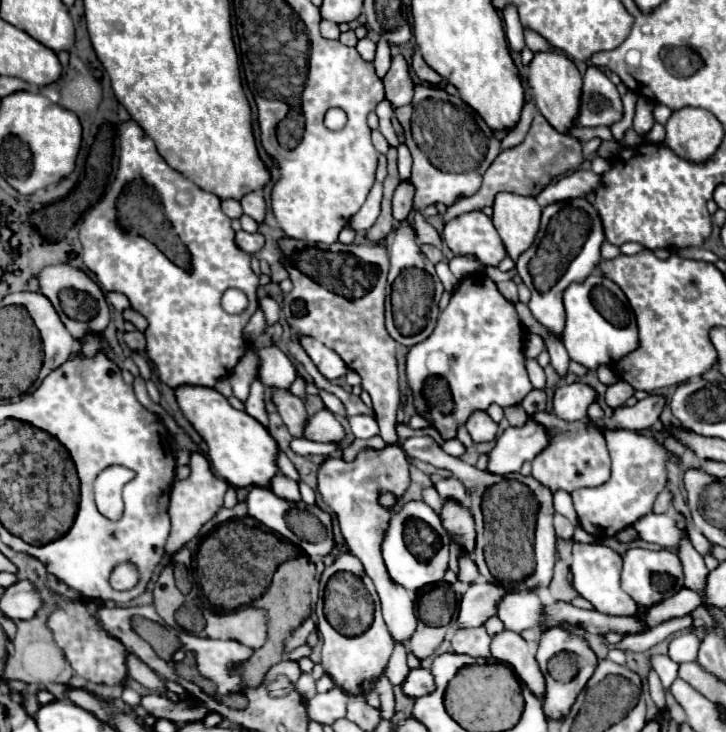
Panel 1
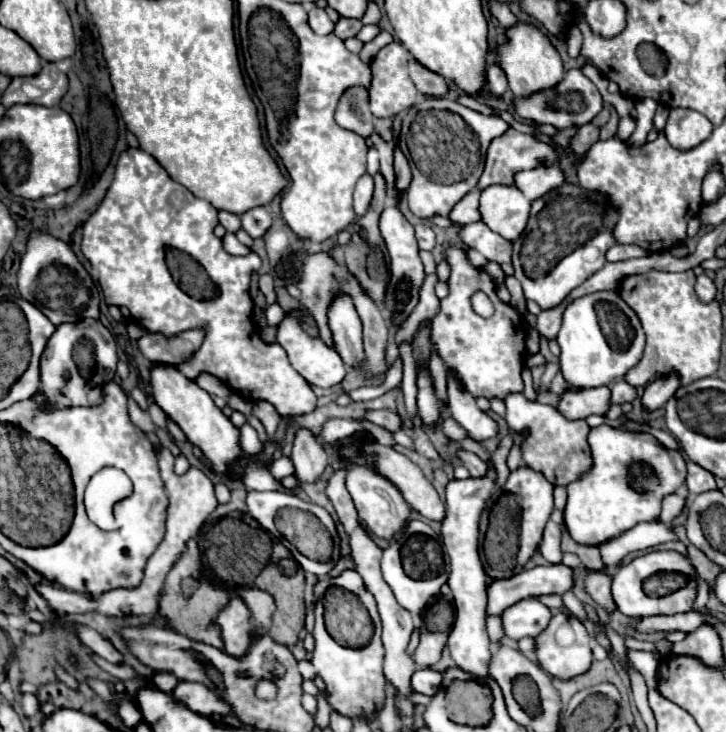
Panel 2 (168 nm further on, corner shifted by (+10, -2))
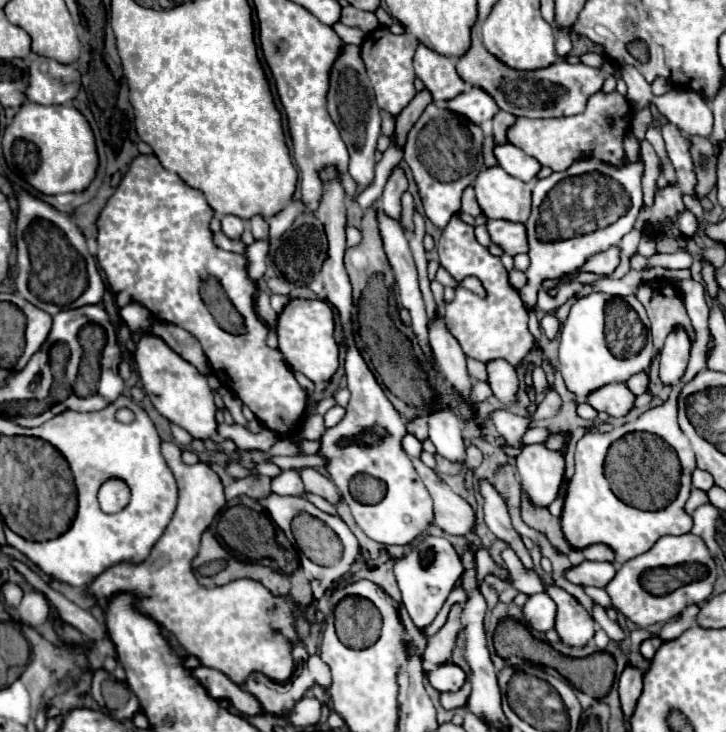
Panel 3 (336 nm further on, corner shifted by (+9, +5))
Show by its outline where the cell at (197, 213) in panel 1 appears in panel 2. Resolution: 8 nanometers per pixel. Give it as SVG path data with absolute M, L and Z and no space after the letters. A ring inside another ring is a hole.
M127 149L119 155L117 167L113 177L113 183L103 197L97 211L85 221L83 225L83 241L81 251L85 259L99 271L99 285L105 295L107 303L123 305L129 309L131 317L149 333L161 333L165 337L173 337L181 331L195 329L195 327L207 327L207 335L203 345L181 361L177 371L181 371L187 379L197 381L201 373L215 375L221 381L227 381L227 385L237 391L241 397L249 401L269 401L279 415L303 415L311 413L315 409L317 397L311 389L311 385L291 367L289 357L281 345L267 345L261 341L255 323L251 323L251 311L253 301L249 297L249 281L251 273L261 267L261 259L255 253L249 253L245 257L229 255L221 239L215 237L213 229L217 227L217 209L207 203L205 199L195 197L191 191L187 191L183 185L175 183L165 169L151 157L149 153L141 149ZM165 245L177 247L181 251L187 251L195 261L199 261L211 279L211 283L219 289L219 295L213 299L193 299L191 295L183 293L179 287L175 287L173 277L167 271L165 265Z

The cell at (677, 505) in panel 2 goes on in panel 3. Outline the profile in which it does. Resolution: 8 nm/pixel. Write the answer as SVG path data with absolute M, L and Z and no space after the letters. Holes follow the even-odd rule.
M692 490L690 498L688 498L688 502L686 502L686 512L692 514L698 506L702 506L702 504L706 504L706 502L708 502L708 494L706 494L706 492L702 492L702 490Z

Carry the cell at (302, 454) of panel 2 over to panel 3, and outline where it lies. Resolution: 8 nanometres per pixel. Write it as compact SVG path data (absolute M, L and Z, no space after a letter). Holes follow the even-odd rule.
M304 468L304 470L300 472L300 476L302 476L302 482L304 482L304 486L306 486L306 492L318 494L318 496L322 496L324 500L328 500L328 502L334 504L334 506L340 502L338 490L334 488L334 484L332 484L326 476L318 474L318 472L312 470L312 468Z

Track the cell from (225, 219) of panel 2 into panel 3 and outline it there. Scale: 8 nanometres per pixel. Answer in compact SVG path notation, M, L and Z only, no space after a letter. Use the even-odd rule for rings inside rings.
M222 216L222 232L230 240L240 240L244 232L244 222L238 216Z

